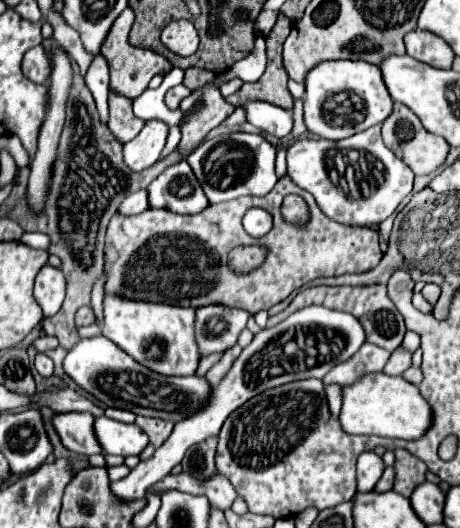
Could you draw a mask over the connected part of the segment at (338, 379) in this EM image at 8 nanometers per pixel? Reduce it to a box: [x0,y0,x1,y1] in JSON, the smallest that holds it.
[322,343,388,385]

